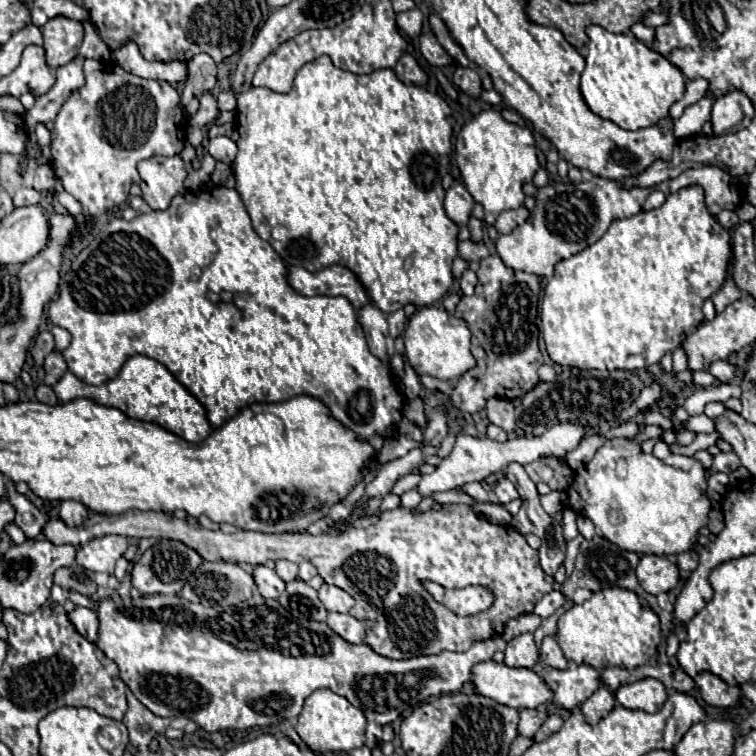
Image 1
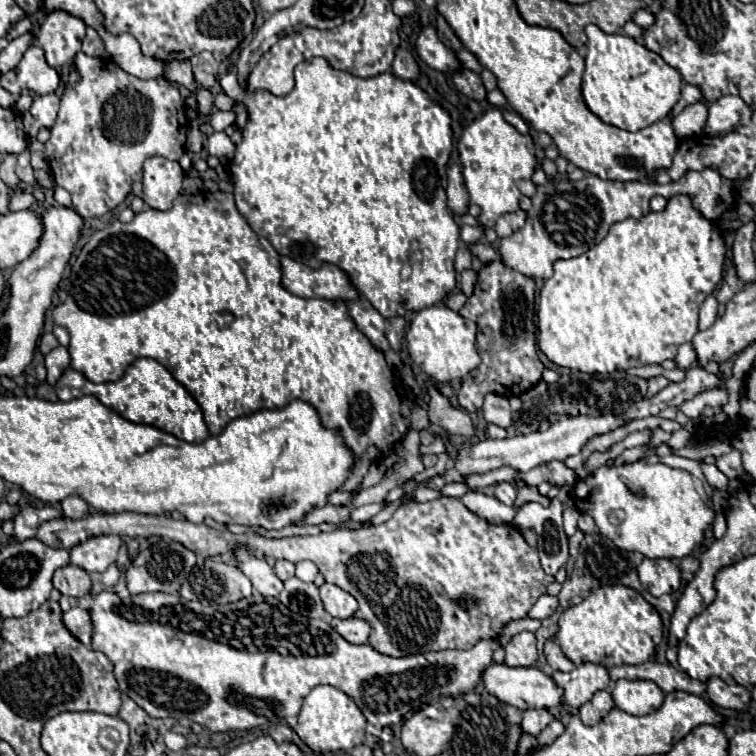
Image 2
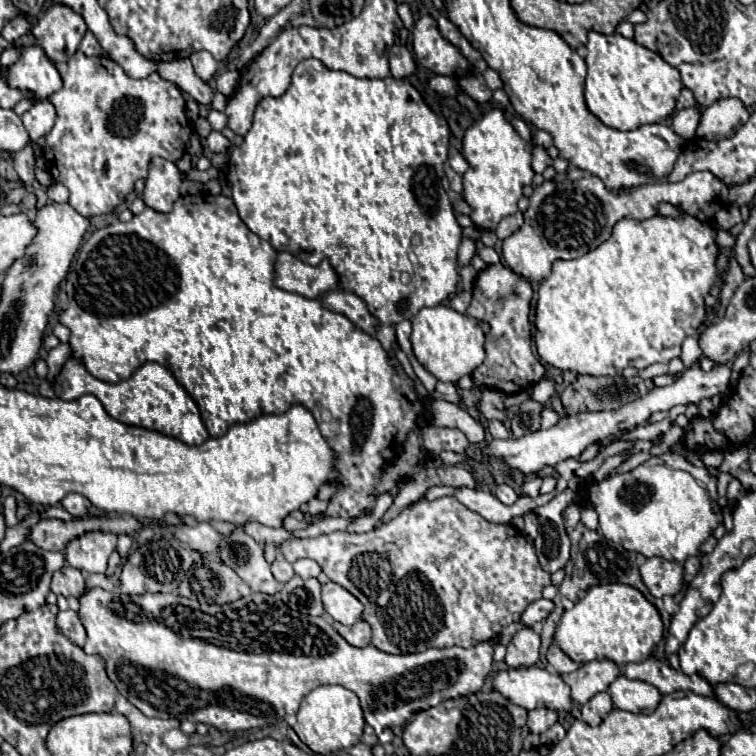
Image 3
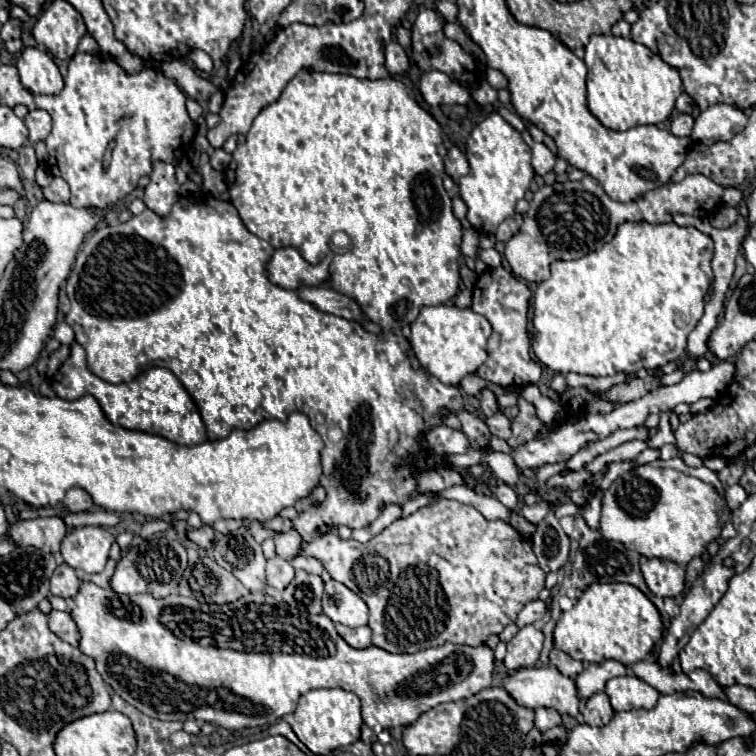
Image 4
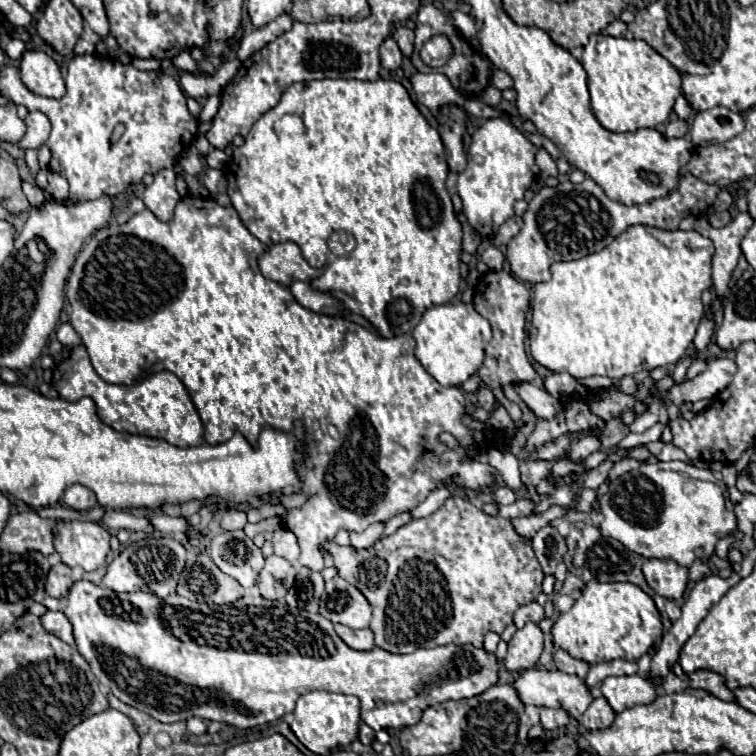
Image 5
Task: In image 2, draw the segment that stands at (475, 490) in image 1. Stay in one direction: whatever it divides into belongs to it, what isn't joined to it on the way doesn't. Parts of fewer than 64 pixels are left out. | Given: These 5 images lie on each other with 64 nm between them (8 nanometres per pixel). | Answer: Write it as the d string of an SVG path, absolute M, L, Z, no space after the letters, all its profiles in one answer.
M460 482L460 484L450 484L448 488L442 488L442 494L444 496L464 496L468 492L474 492L474 488L470 488L468 484Z

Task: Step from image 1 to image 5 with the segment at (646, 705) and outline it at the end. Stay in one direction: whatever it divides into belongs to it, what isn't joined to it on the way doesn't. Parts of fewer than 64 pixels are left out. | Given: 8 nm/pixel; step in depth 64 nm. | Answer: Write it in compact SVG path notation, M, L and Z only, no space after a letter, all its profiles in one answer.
M640 674L610 676L600 686L600 692L606 696L614 712L622 712L638 704L650 704L658 696L656 686L646 678L642 678Z

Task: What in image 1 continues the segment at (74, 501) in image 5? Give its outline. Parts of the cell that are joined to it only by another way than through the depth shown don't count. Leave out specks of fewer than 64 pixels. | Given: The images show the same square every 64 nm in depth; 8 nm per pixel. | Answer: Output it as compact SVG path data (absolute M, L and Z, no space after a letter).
M66 500L60 506L60 520L66 526L82 526L82 522L88 518L88 510L84 504L74 502L74 500Z

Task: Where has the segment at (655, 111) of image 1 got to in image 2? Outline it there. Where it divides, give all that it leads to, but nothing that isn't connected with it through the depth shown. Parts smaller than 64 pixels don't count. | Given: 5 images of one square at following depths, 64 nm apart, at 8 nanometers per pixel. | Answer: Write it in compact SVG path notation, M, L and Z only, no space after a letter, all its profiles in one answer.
M594 24L586 26L586 36L588 56L582 76L582 94L588 108L606 124L630 132L664 120L680 100L680 72L668 66L660 54L650 52L630 36L606 34Z

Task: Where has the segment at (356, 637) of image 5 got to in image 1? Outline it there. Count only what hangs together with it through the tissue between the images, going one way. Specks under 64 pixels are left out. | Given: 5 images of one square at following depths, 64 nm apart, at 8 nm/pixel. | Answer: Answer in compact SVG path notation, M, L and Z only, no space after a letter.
M328 614L328 626L350 644L362 644L364 632L368 630L368 624L360 624L350 614Z

